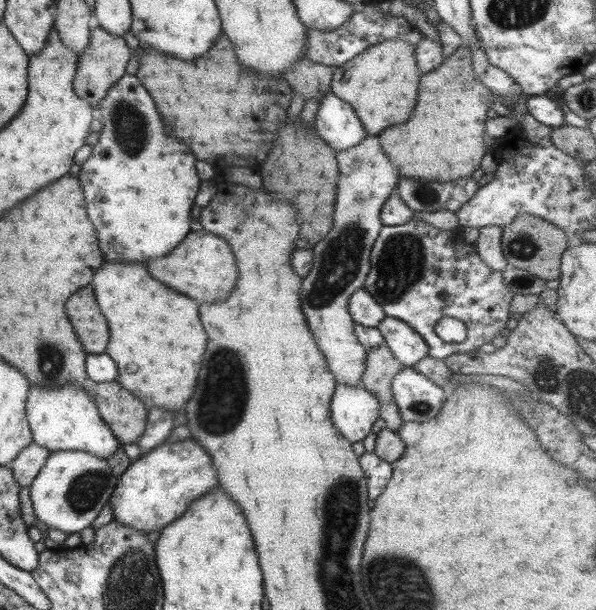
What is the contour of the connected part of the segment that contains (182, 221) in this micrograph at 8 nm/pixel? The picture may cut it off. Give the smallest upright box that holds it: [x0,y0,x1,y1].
[78,74,202,263]

